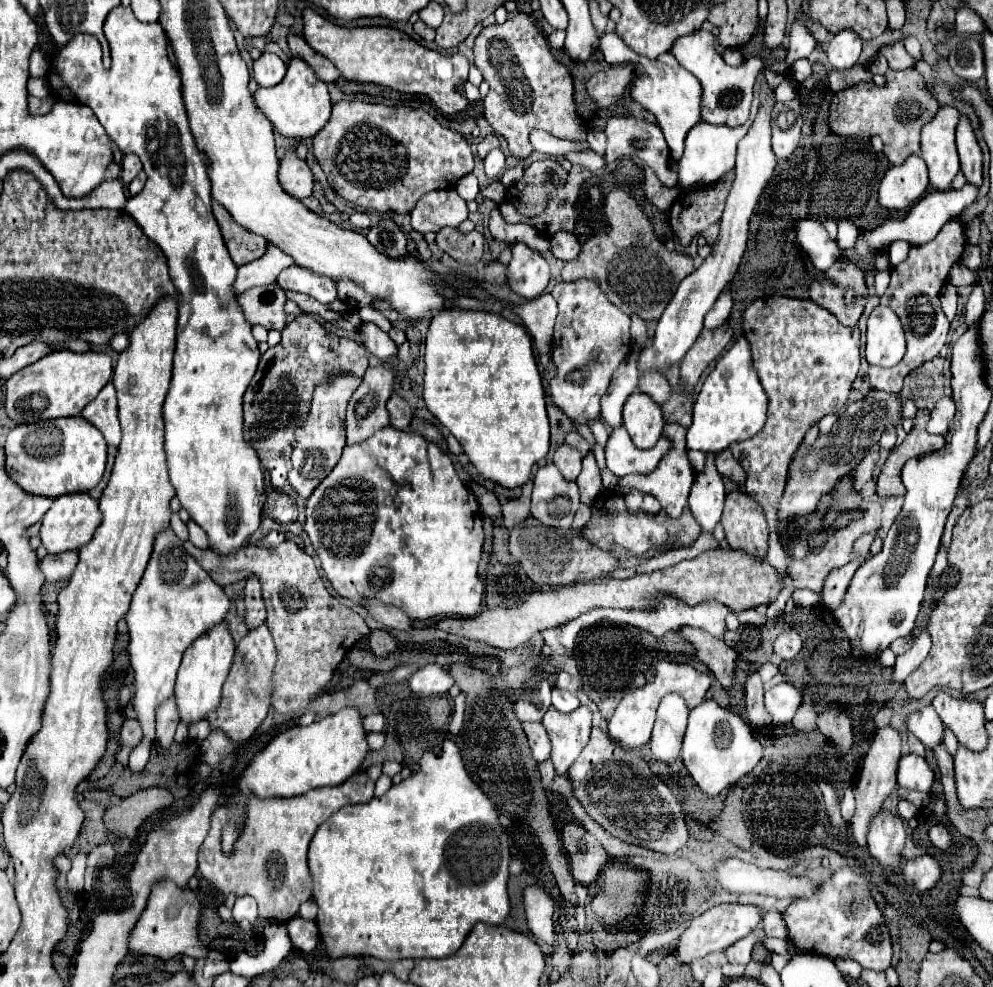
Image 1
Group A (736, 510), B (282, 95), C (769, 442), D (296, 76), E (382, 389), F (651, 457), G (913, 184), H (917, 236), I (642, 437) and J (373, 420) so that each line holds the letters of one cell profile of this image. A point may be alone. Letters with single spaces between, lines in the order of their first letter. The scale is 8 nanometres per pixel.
A
B D
C
E J
F
G
H
I

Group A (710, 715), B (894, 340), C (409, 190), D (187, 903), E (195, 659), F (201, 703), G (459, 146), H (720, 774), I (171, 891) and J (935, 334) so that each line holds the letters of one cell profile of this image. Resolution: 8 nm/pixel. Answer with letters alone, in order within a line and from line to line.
A H
B
C G
D I
E F
J

